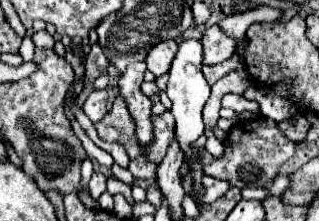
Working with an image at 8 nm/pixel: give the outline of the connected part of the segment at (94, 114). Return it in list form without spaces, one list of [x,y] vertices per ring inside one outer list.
[[[93,90],[83,104],[83,112],[89,116],[91,122],[99,122],[107,114],[107,92]]]

